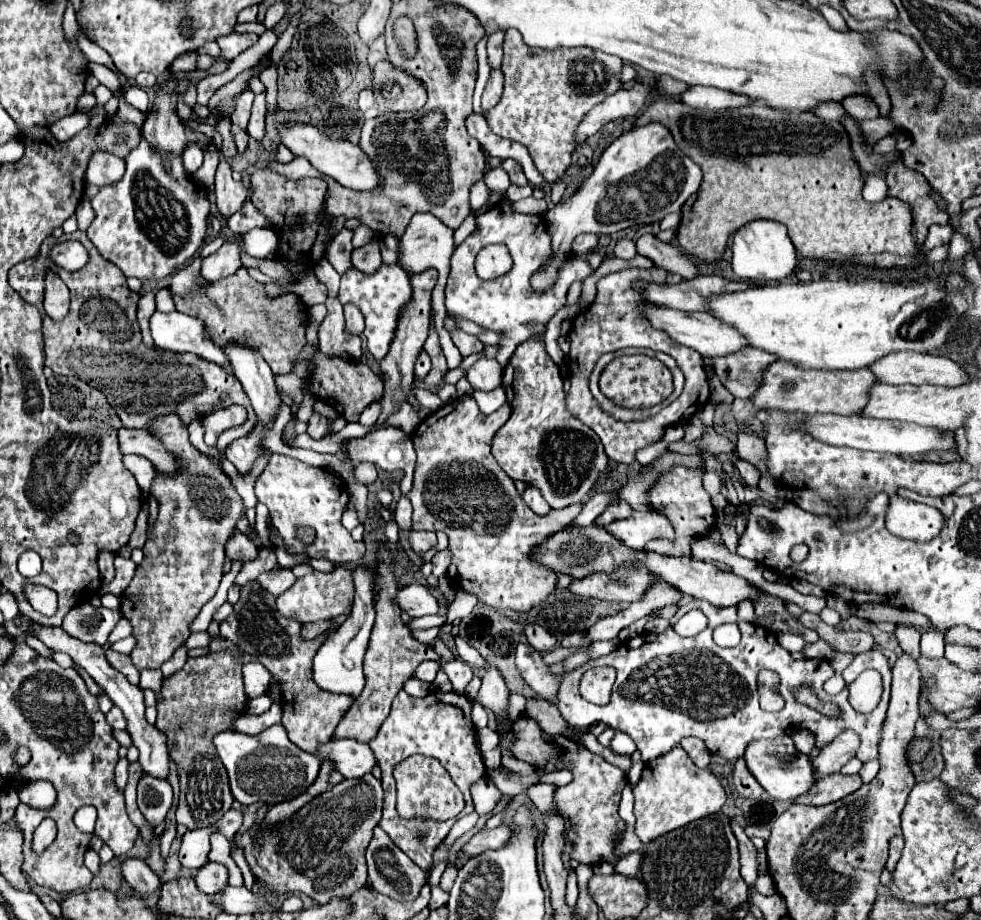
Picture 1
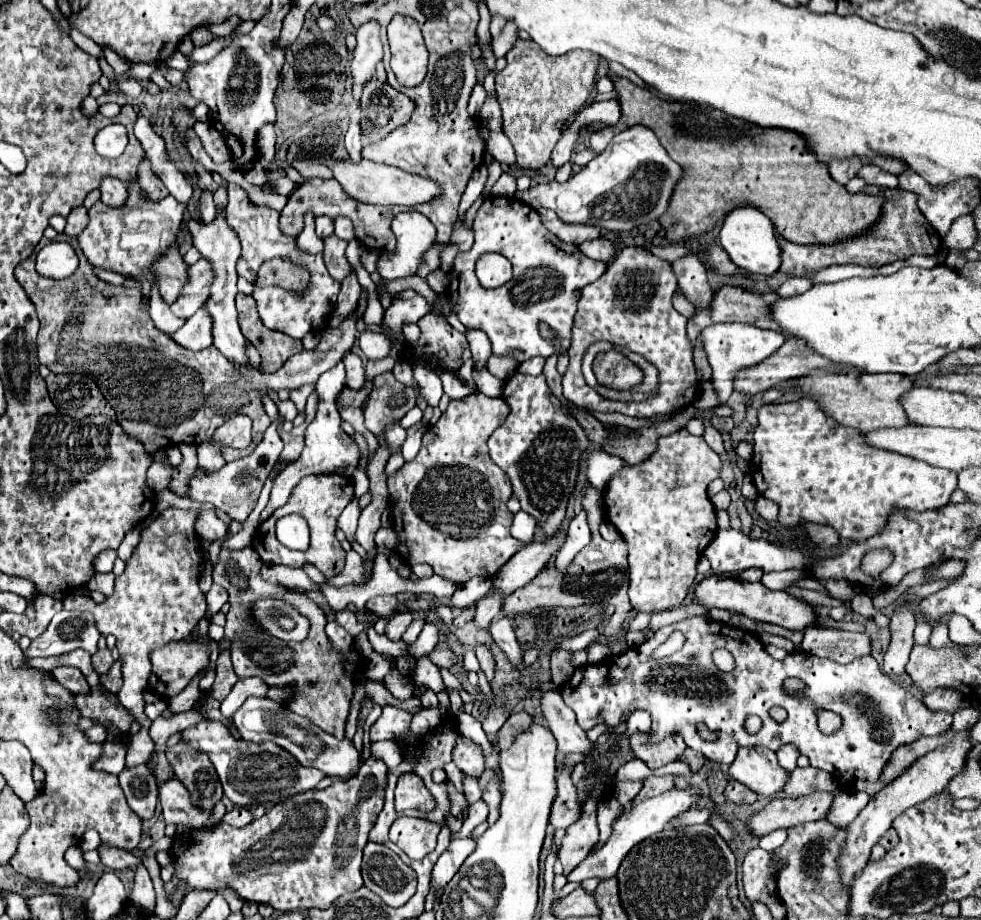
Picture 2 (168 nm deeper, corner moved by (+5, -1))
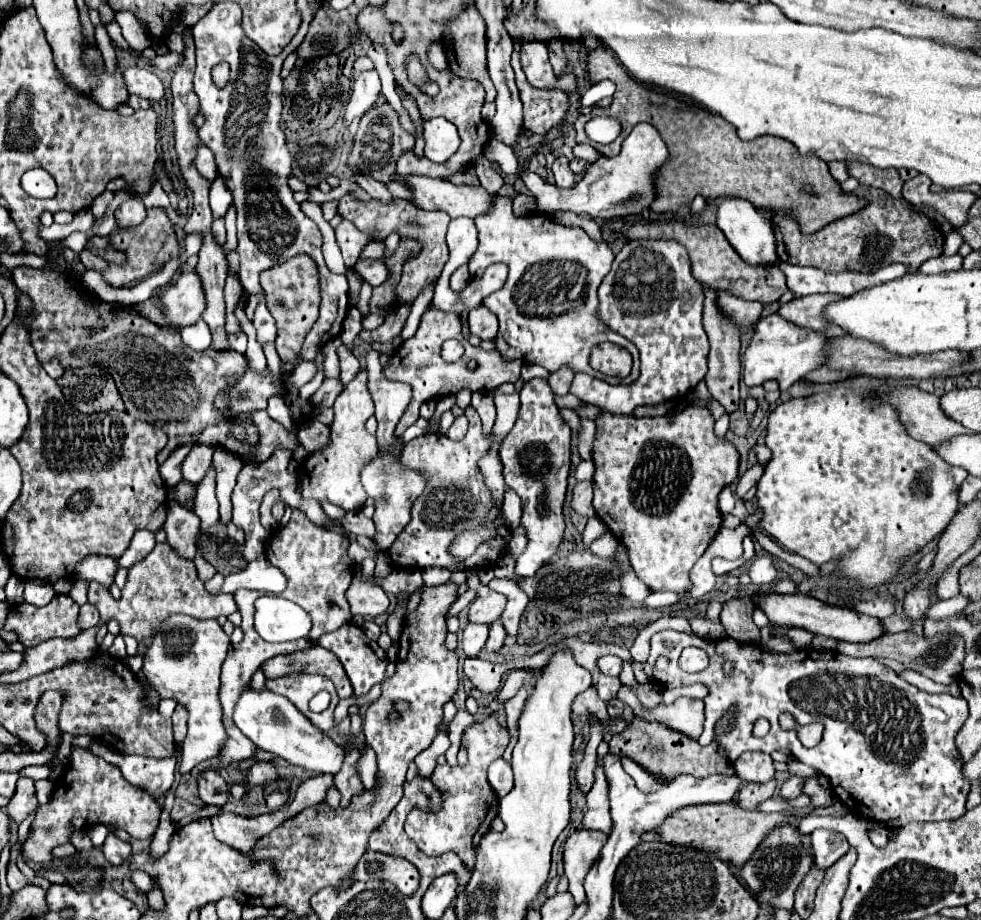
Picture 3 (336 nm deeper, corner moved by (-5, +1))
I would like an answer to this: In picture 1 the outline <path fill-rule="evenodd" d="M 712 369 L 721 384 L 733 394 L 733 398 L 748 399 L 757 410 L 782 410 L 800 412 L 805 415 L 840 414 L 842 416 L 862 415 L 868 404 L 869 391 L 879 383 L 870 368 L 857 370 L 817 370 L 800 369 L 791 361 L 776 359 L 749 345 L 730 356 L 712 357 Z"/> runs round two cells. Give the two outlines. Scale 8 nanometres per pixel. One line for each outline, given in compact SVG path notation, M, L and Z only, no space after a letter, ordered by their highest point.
M749 345L730 356L712 357L712 369L721 384L733 394L733 398L748 399L763 383L767 367L776 362L774 354Z
M776 359L767 367L761 387L750 397L757 410L782 410L800 412L805 415L840 414L862 415L868 404L869 391L879 383L870 368L857 370L800 369L791 361Z

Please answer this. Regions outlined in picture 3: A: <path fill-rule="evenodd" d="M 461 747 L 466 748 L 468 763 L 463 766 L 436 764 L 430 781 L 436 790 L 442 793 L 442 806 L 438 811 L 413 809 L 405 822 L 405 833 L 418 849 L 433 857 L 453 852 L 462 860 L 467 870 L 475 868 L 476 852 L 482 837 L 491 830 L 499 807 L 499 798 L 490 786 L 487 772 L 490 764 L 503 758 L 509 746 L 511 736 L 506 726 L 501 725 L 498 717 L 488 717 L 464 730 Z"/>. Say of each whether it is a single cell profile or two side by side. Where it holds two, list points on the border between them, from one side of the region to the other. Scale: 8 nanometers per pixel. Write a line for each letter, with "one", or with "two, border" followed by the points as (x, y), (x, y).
A: one

